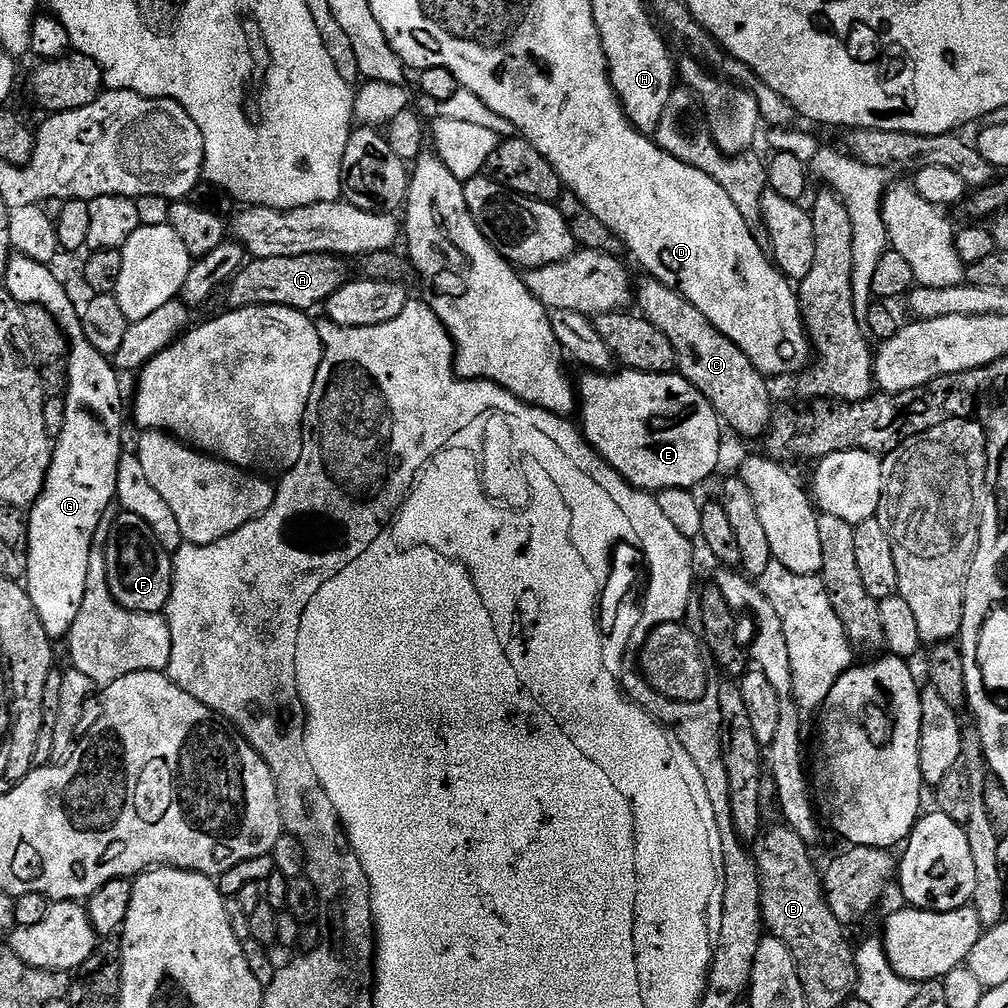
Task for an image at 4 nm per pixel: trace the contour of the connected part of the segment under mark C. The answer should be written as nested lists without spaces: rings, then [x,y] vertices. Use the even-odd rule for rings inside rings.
[[[644,278],[641,284],[639,281],[634,292],[634,300],[637,305],[640,303],[639,311],[644,319],[649,320],[654,326],[658,326],[658,330],[662,330],[662,334],[666,334],[666,338],[670,338],[670,346],[674,346],[679,375],[689,380],[705,396],[710,402],[710,406],[714,406],[721,421],[727,427],[729,424],[740,436],[763,437],[772,426],[774,407],[772,408],[772,392],[768,389],[769,381],[756,369],[754,362],[750,362],[750,358],[746,358],[746,354],[742,354],[742,350],[738,350],[738,346],[734,346],[734,342],[730,342],[730,338],[722,335],[712,325],[710,318],[706,318],[706,314],[702,314],[702,310],[698,310],[698,306],[691,304],[676,289],[668,288],[661,280]]]

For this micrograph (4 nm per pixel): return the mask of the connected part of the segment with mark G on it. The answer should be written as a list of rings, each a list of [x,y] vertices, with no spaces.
[[[16,254],[8,261],[8,269],[2,278],[2,284],[8,287],[7,295],[17,304],[21,306],[37,304],[46,309],[56,319],[58,326],[70,341],[66,357],[68,375],[64,396],[66,422],[62,426],[62,434],[54,440],[52,465],[48,467],[44,489],[27,513],[28,580],[26,579],[26,587],[30,594],[30,602],[34,602],[38,610],[38,618],[42,618],[42,626],[46,626],[46,634],[52,637],[53,641],[60,642],[67,637],[68,631],[74,626],[74,618],[78,618],[78,610],[86,594],[86,570],[90,566],[90,550],[92,539],[98,530],[98,522],[102,522],[102,514],[106,509],[113,507],[116,500],[118,462],[125,451],[124,400],[120,397],[119,378],[121,377],[113,361],[96,350],[84,337],[81,309],[72,305],[63,282],[51,272],[52,270],[49,265],[34,262],[34,258]]]

